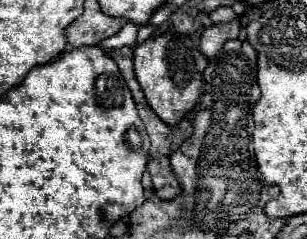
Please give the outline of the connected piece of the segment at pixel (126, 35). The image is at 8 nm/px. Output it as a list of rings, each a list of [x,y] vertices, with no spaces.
[[[127,21],[127,23],[123,25],[123,29],[121,29],[117,35],[105,39],[105,41],[101,43],[101,47],[103,47],[103,49],[115,49],[115,47],[123,47],[123,45],[133,47],[135,41],[137,41],[137,31],[139,31],[139,25],[135,25],[133,21]]]

